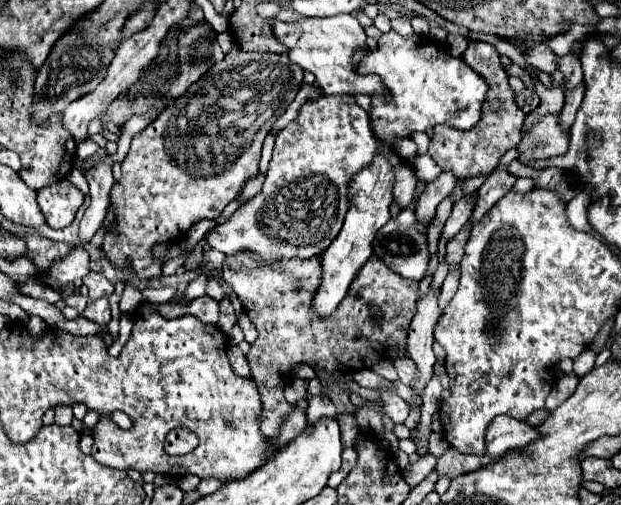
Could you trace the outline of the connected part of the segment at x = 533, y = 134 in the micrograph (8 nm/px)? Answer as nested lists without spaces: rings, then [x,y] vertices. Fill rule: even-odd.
[[[548,114],[544,116],[534,128],[530,128],[528,134],[522,134],[520,142],[520,158],[548,158],[548,156],[558,156],[568,150],[568,134],[562,132],[558,126],[558,114]]]

